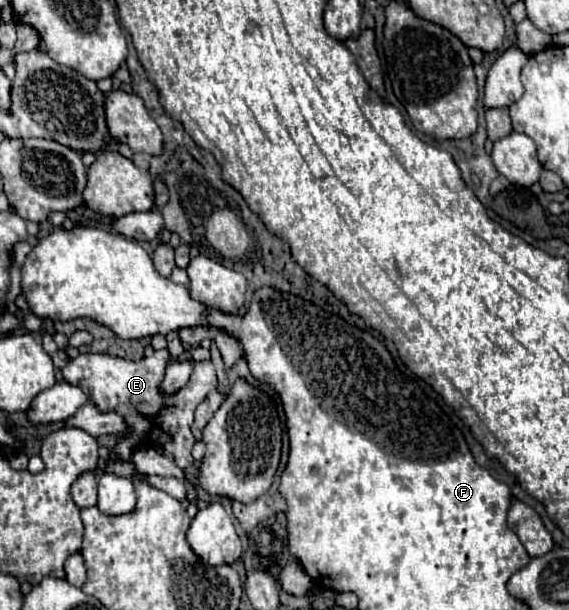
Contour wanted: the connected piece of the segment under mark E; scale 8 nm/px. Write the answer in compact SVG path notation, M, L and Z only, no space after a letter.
M156 350L150 358L142 358L138 362L128 362L124 358L108 354L80 354L78 358L68 360L68 364L62 368L62 378L74 386L80 386L100 410L114 410L126 420L130 434L126 438L120 438L116 446L116 452L122 460L128 460L138 444L144 446L156 442L162 446L164 456L174 460L180 468L186 468L194 462L190 456L194 448L190 426L194 422L196 406L206 400L212 388L216 388L216 372L210 360L194 362L194 372L188 384L180 392L164 396L160 392L160 382L168 360L168 350Z

